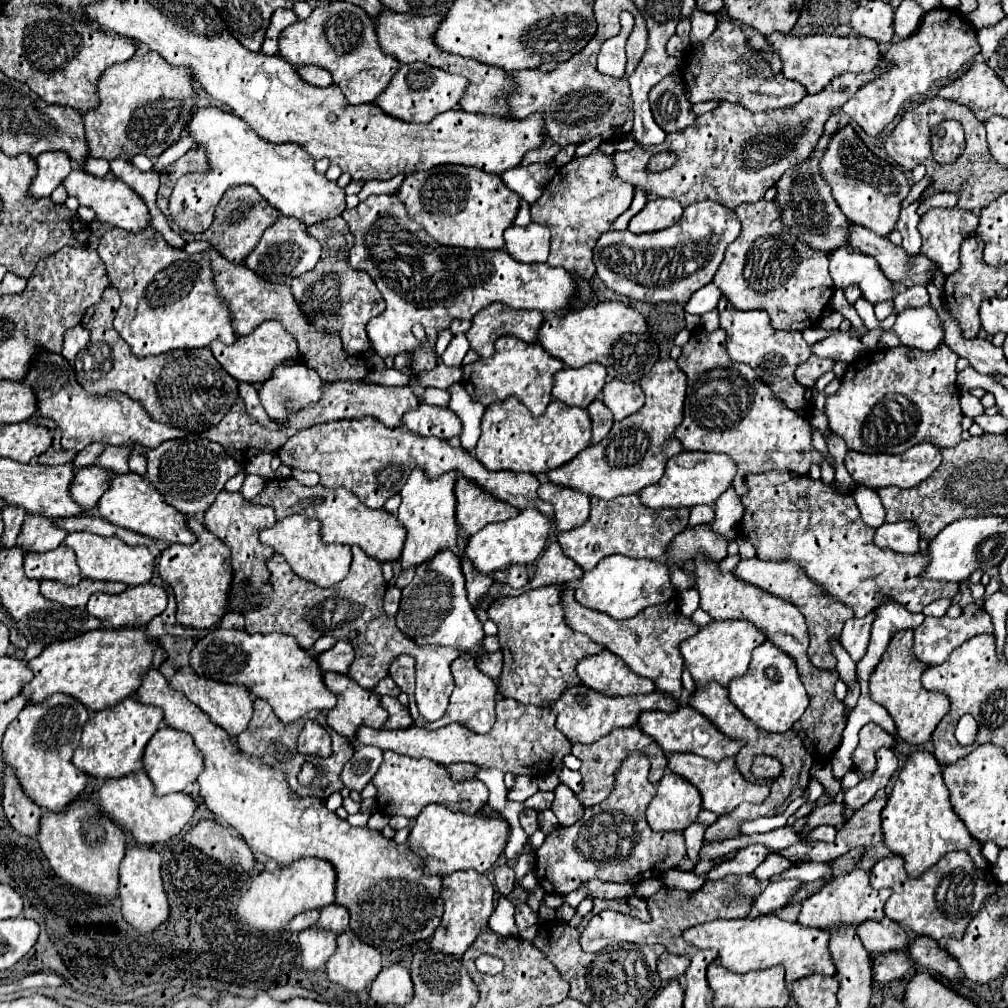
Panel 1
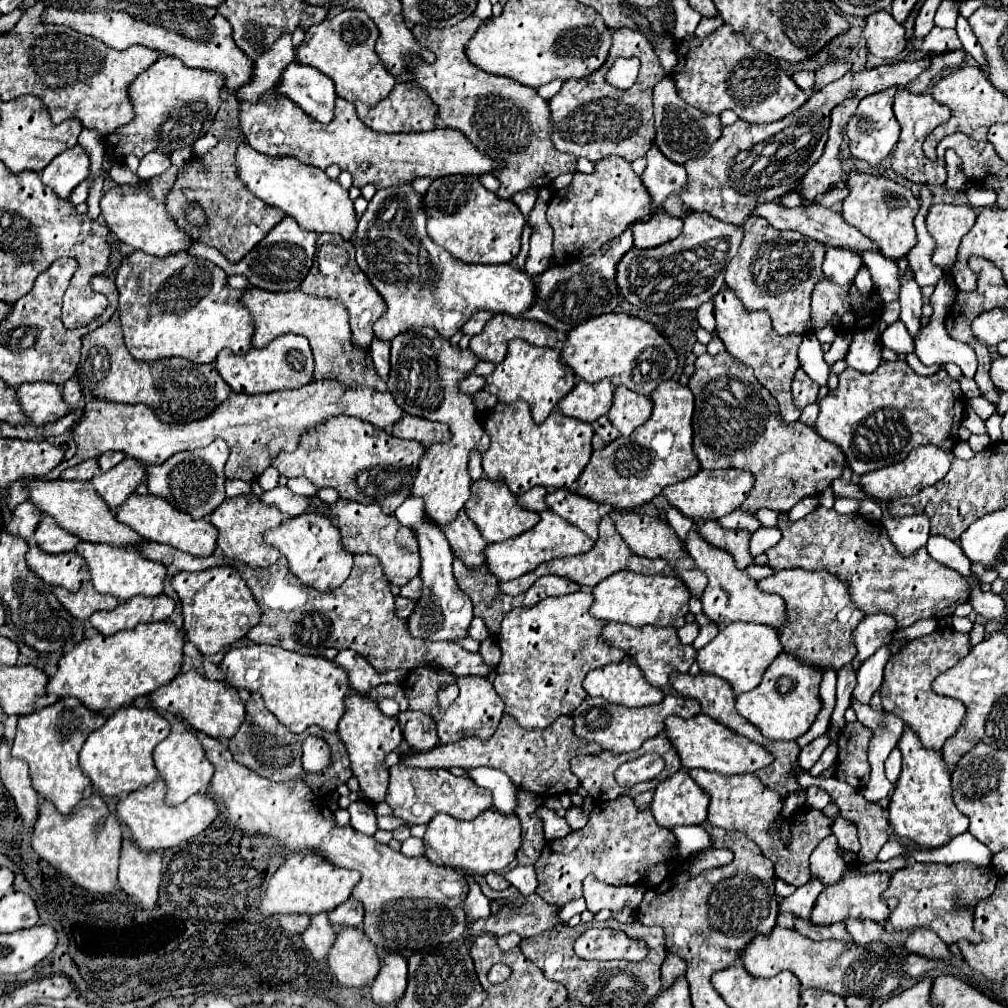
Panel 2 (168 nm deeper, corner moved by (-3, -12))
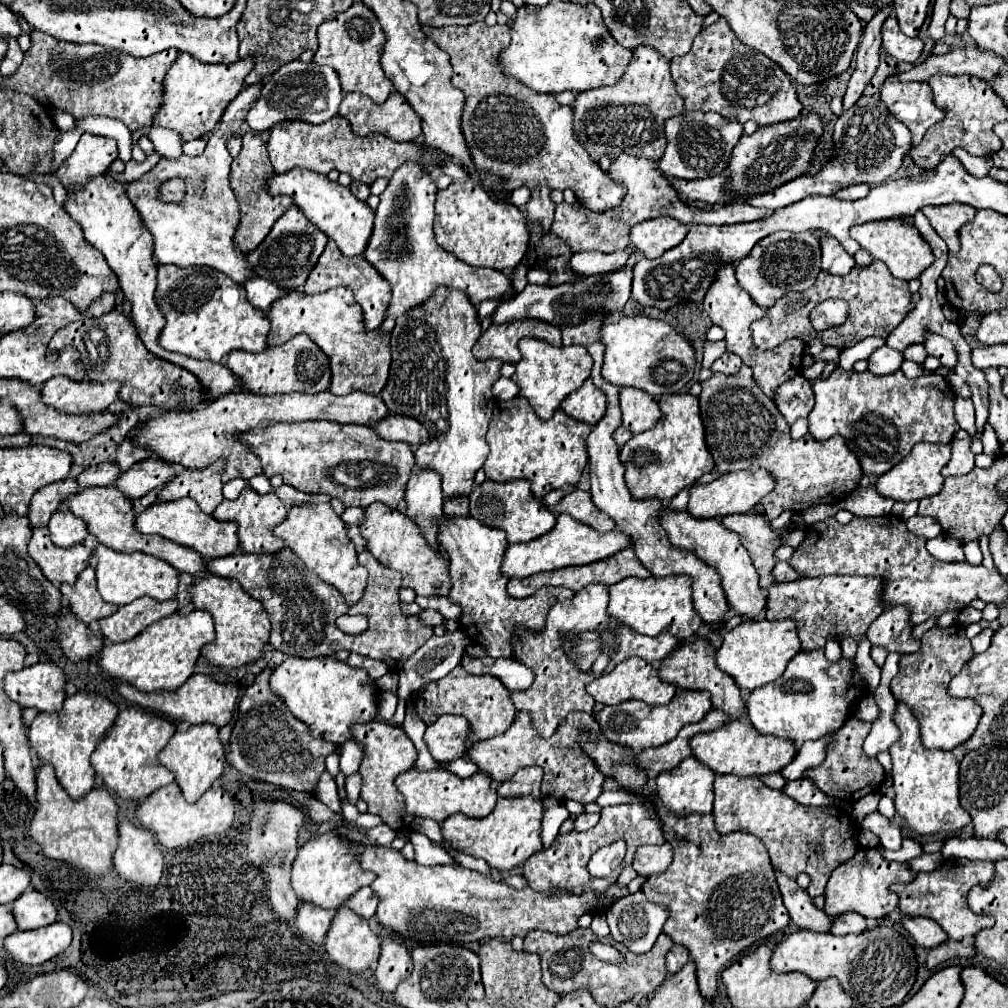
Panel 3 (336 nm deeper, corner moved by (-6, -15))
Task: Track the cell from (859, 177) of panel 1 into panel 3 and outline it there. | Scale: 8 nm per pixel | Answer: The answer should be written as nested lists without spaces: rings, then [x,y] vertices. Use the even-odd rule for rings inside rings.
[[[883,219],[879,223],[865,223],[859,227],[851,227],[851,237],[863,249],[867,249],[873,255],[873,259],[883,261],[893,277],[903,281],[919,277],[919,273],[927,269],[933,261],[933,251],[929,243],[919,235],[919,231],[915,231],[915,227],[907,227],[907,219]]]

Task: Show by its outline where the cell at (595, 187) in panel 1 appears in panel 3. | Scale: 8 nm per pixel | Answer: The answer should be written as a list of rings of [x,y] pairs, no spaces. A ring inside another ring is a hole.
[[[619,155],[617,159],[613,159],[611,167],[609,167],[609,177],[627,187],[627,195],[619,207],[615,207],[611,211],[591,211],[591,209],[583,207],[583,203],[579,199],[573,205],[567,201],[557,205],[551,233],[557,235],[559,239],[563,239],[571,247],[571,251],[593,251],[595,249],[601,253],[613,253],[613,251],[625,249],[629,245],[631,227],[639,221],[657,219],[657,217],[673,217],[685,225],[693,225],[693,223],[731,225],[731,223],[745,223],[745,221],[761,219],[763,215],[771,215],[771,211],[751,207],[749,203],[731,203],[731,205],[721,205],[717,209],[707,209],[707,211],[689,207],[679,201],[675,189],[655,169],[655,161],[651,161],[651,159]]]

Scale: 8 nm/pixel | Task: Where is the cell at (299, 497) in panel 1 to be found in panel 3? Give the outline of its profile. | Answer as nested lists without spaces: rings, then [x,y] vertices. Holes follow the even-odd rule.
[[[371,503],[365,509],[365,517],[359,523],[361,537],[367,541],[367,549],[379,563],[401,573],[401,585],[413,589],[417,595],[447,595],[451,589],[449,559],[439,555],[421,535],[421,529],[399,509],[389,509],[383,503]]]

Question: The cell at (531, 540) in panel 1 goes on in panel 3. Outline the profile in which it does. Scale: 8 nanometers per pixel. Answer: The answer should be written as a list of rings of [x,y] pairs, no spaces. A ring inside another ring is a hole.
[[[559,515],[555,527],[537,537],[531,539],[527,543],[517,543],[517,545],[509,545],[505,555],[503,555],[503,563],[501,563],[501,571],[507,573],[509,579],[523,579],[541,571],[553,571],[553,569],[561,569],[561,567],[569,567],[569,565],[587,565],[591,561],[599,561],[605,559],[607,555],[617,553],[623,547],[629,547],[631,541],[625,533],[597,533],[595,529],[583,525],[581,521],[575,521],[569,515]]]

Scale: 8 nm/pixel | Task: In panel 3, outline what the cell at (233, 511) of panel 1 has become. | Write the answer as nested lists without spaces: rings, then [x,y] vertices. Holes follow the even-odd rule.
[[[251,487],[243,489],[241,495],[235,501],[227,501],[223,499],[223,503],[213,511],[213,517],[217,521],[235,521],[239,525],[237,529],[237,537],[239,537],[239,549],[243,553],[277,553],[283,549],[283,541],[273,537],[273,529],[279,521],[283,521],[287,517],[287,509],[283,505],[283,501],[271,491],[267,495],[259,495],[257,491],[253,491]]]

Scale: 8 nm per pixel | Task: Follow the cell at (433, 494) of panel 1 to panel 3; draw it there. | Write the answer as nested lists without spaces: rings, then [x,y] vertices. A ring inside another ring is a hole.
[[[439,287],[423,305],[407,311],[397,319],[395,329],[391,331],[391,371],[389,379],[381,391],[381,397],[391,413],[401,413],[423,423],[431,435],[431,443],[419,445],[415,451],[417,467],[433,469],[441,475],[443,497],[459,497],[471,495],[473,477],[477,469],[483,467],[489,445],[485,441],[487,425],[493,415],[495,399],[491,395],[493,381],[499,379],[499,361],[477,361],[471,353],[475,341],[481,335],[481,327],[477,323],[477,309],[469,303],[467,295],[455,289]]]

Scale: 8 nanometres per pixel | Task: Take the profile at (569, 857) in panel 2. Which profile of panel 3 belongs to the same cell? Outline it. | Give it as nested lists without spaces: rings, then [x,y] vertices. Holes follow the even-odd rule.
[[[627,803],[627,805],[605,807],[605,809],[601,809],[601,819],[593,829],[589,829],[585,833],[579,833],[573,829],[567,835],[557,835],[557,839],[553,841],[553,845],[547,851],[539,851],[539,853],[531,855],[523,865],[523,875],[527,877],[531,889],[541,891],[545,895],[553,895],[555,891],[571,891],[575,895],[581,895],[585,891],[593,891],[597,895],[605,895],[607,889],[618,879],[623,867],[633,863],[637,847],[641,847],[641,845],[663,845],[663,843],[665,843],[665,837],[663,837],[661,829],[657,827],[657,823],[653,819],[647,817],[647,813],[643,811],[641,805]],[[619,839],[627,843],[627,853],[625,853],[623,863],[608,877],[591,879],[591,875],[585,873],[585,867],[587,867],[591,855],[595,851],[599,851],[601,847],[611,845],[613,841],[619,841]]]

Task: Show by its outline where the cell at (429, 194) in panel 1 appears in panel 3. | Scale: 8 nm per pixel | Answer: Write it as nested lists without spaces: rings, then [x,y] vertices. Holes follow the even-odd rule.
[[[453,181],[447,189],[437,193],[435,203],[435,239],[467,265],[489,267],[497,271],[515,269],[529,245],[529,229],[525,213],[513,203],[489,197],[489,193],[473,181]]]

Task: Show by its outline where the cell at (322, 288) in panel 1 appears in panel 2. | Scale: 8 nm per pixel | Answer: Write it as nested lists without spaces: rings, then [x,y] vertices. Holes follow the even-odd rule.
[[[320,234],[318,242],[316,242],[314,264],[312,264],[308,276],[304,278],[304,282],[300,284],[300,290],[304,290],[304,294],[326,296],[326,298],[334,298],[334,300],[340,300],[342,304],[346,304],[348,314],[350,314],[352,342],[356,346],[362,346],[362,348],[370,346],[370,342],[374,338],[372,326],[384,314],[386,304],[384,304],[382,296],[372,288],[366,274],[358,268],[356,260],[354,260],[352,242],[344,242],[344,240],[340,240],[338,236],[332,236],[332,234]]]

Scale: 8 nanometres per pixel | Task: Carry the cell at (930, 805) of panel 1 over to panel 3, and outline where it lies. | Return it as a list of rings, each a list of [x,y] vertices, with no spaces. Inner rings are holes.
[[[897,705],[895,723],[901,731],[901,739],[891,745],[893,759],[893,789],[895,809],[907,821],[907,825],[921,833],[957,833],[971,823],[969,813],[959,805],[959,763],[951,751],[925,749],[921,743],[919,723],[913,711],[905,705]]]

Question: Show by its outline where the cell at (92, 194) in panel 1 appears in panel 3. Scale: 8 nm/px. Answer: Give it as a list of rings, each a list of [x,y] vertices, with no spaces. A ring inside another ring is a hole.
[[[263,81],[245,87],[225,109],[219,129],[213,131],[205,151],[199,157],[181,155],[175,161],[161,159],[143,179],[127,185],[127,195],[133,207],[139,211],[143,225],[153,235],[153,257],[159,263],[171,263],[177,267],[207,265],[229,275],[235,283],[243,283],[253,277],[245,255],[233,247],[233,235],[239,223],[239,203],[229,187],[229,165],[233,157],[227,151],[227,139],[245,123],[247,107],[259,99]],[[167,179],[183,179],[187,191],[179,203],[167,203],[159,199],[159,183]]]

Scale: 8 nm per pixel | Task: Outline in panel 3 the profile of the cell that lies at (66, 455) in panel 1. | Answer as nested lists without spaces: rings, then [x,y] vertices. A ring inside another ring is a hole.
[[[99,463],[85,467],[77,477],[81,489],[95,487],[95,485],[111,485],[119,477],[119,467],[115,463]]]

